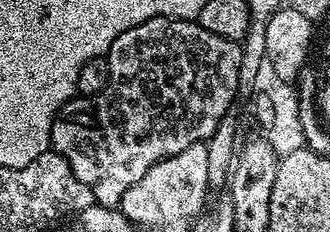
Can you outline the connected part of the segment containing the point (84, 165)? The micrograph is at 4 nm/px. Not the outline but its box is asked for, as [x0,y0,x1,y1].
[50,16,241,208]

